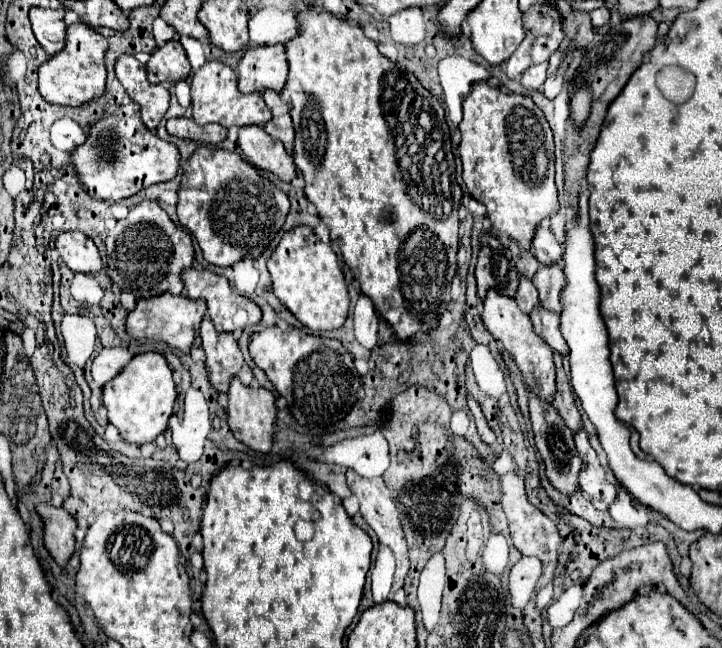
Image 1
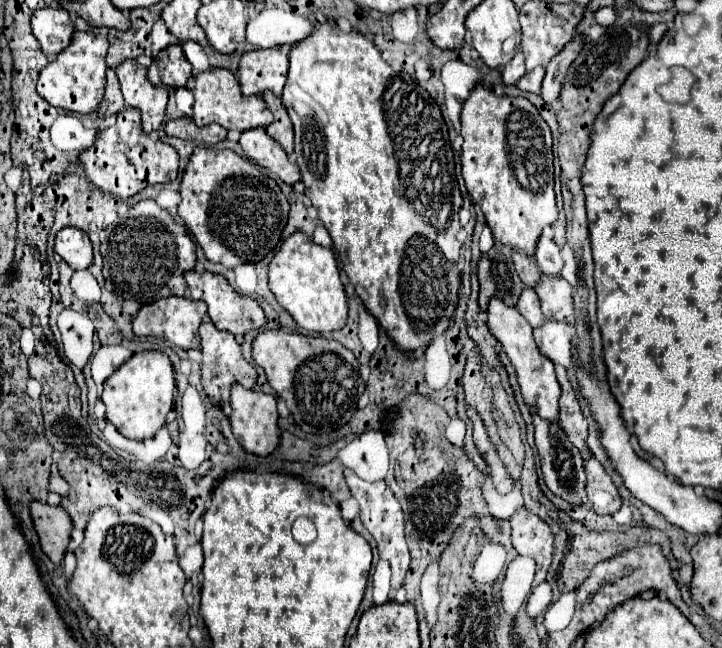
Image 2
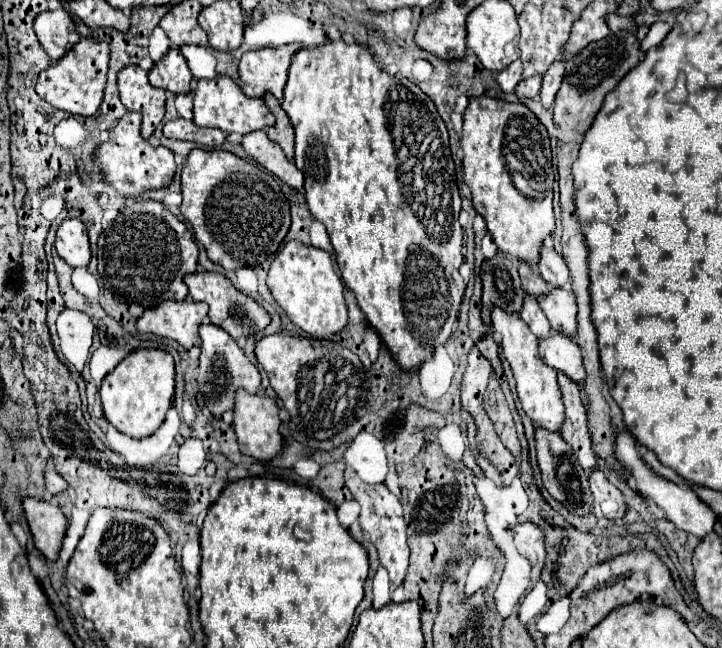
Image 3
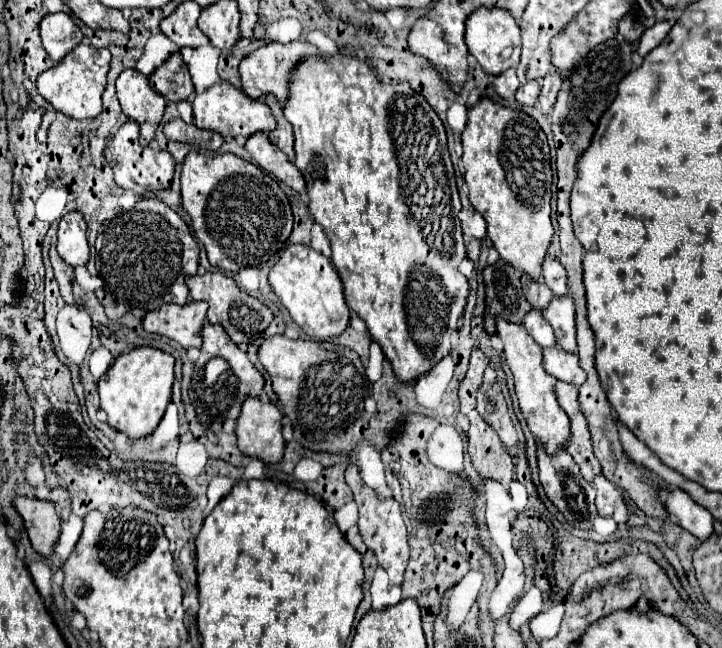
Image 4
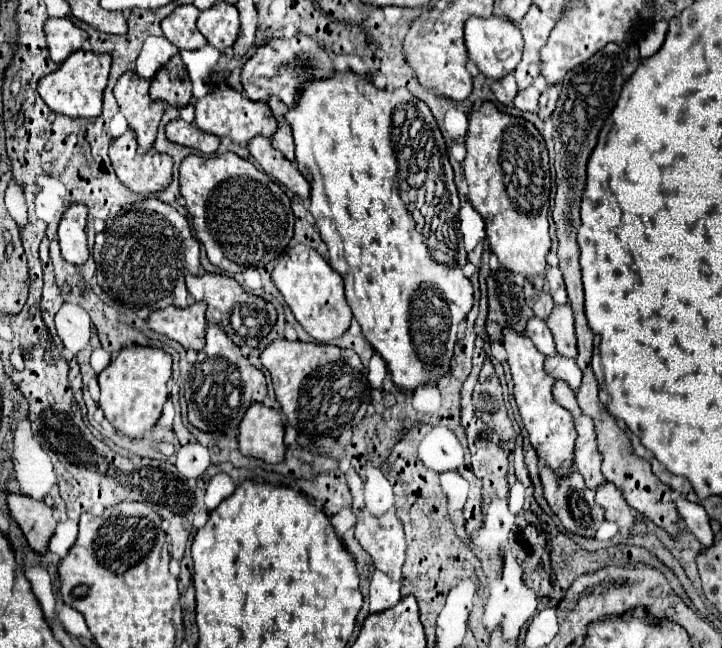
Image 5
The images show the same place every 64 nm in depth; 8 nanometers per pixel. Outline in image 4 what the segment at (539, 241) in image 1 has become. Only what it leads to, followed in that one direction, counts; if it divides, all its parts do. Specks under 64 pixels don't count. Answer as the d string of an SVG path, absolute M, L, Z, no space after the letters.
M544 260L544 272L542 272L544 284L554 292L554 296L566 296L568 288L566 288L566 270L562 268L562 264L558 260Z

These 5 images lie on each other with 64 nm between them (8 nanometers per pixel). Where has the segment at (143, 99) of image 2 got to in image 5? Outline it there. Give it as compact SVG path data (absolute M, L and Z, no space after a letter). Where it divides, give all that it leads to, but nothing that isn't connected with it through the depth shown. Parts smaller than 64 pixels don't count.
M134 72L122 74L114 86L118 108L128 120L128 126L136 134L140 154L146 154L152 148L156 140L158 124L164 114L164 104L160 100L154 102L148 96L148 88L150 82Z

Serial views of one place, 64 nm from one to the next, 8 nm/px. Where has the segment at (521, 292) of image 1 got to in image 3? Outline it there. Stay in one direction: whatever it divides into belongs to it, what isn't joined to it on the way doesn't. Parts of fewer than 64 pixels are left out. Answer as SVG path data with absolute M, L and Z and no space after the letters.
M526 296L524 308L522 308L522 312L520 312L520 318L528 324L528 328L532 330L532 334L538 336L540 340L544 340L544 338L548 338L548 336L552 334L552 328L550 328L550 324L548 324L544 312L540 310L538 302L536 302L532 296Z

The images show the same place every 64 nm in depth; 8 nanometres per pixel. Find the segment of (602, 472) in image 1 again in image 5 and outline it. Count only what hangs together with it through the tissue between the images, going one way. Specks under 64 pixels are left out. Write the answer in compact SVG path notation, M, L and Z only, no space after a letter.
M610 482L596 490L596 502L606 508L606 520L620 526L620 530L630 530L636 522L632 508L624 500L624 494Z

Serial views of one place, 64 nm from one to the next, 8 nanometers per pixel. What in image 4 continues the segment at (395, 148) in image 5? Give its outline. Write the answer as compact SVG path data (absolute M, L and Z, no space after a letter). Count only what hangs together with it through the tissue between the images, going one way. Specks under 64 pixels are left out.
M338 54L334 58L318 58L318 60L304 60L296 66L290 80L290 98L284 104L284 118L294 126L294 138L296 138L296 168L304 174L306 188L308 188L308 210L316 224L320 224L326 232L326 238L332 248L332 264L338 270L342 282L344 282L344 294L350 310L364 320L368 334L372 340L376 340L386 356L390 360L394 374L400 382L412 382L418 380L422 374L430 372L442 358L450 354L450 336L458 328L458 318L464 314L466 298L470 292L468 278L458 272L460 262L466 258L466 248L462 242L462 228L458 220L460 212L460 198L458 188L454 180L454 168L450 162L448 146L446 146L446 132L438 118L438 114L432 110L432 106L414 92L408 84L384 84L378 82L374 72L370 70L366 60L360 60L350 54Z

